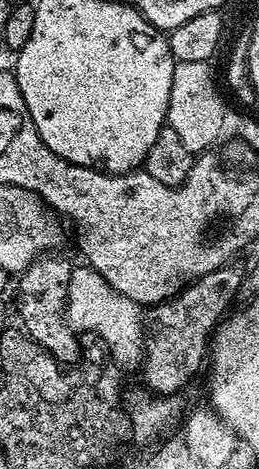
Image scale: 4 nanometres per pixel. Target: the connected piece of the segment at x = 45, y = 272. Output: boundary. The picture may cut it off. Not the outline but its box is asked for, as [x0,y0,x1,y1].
[17,254,83,366]

